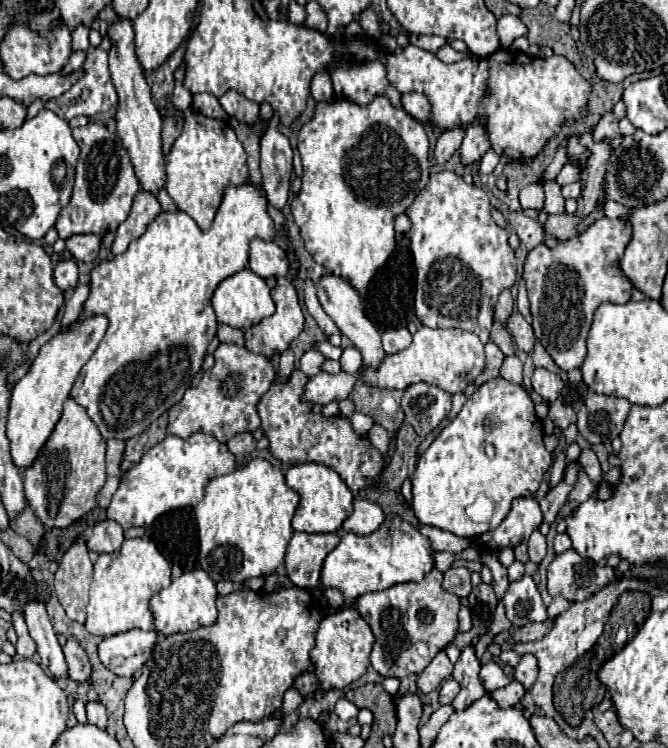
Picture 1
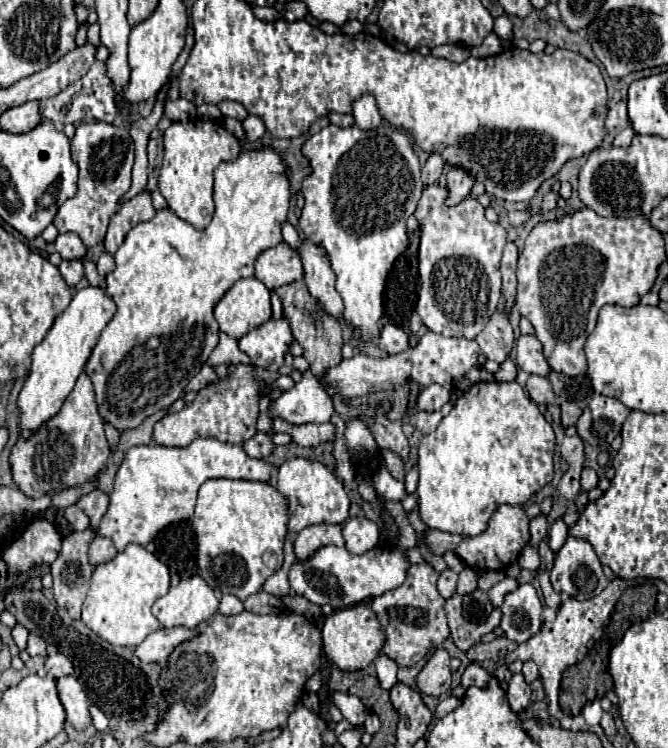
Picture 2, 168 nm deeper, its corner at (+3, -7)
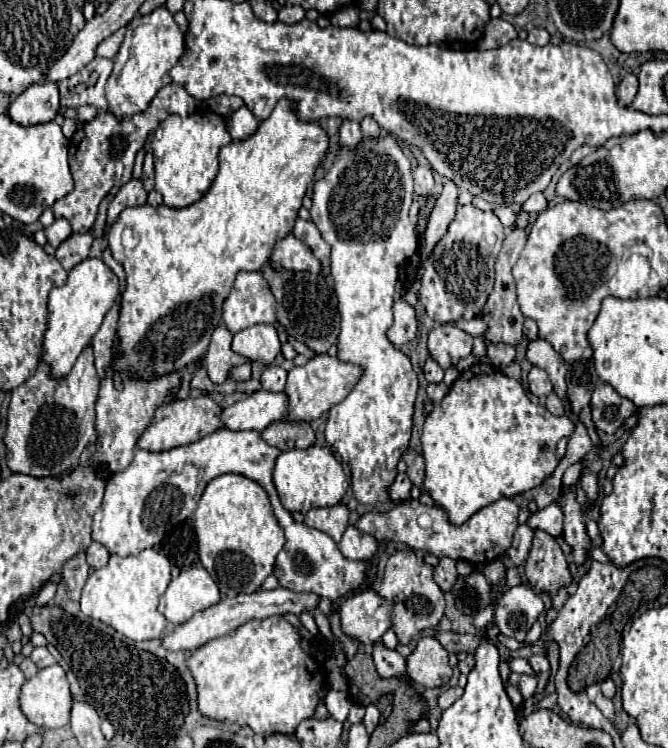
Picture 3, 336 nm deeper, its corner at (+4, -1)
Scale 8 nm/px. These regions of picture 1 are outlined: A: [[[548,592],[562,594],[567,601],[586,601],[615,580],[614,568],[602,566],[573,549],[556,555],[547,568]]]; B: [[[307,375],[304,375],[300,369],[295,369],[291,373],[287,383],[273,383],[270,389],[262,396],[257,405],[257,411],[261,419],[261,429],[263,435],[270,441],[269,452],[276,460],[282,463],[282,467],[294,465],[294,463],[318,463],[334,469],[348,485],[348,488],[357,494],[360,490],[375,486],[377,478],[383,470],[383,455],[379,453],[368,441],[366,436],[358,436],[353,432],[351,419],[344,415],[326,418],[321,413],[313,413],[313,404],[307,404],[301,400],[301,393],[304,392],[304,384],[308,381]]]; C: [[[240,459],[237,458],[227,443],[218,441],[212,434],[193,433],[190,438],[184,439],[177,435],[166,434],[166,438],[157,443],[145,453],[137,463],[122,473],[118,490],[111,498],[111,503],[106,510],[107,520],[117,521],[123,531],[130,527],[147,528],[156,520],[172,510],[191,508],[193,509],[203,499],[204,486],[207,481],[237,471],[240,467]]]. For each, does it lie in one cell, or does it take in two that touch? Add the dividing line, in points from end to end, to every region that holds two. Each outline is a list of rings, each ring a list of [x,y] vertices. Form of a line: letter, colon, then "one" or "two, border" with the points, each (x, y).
A: one
B: one
C: one

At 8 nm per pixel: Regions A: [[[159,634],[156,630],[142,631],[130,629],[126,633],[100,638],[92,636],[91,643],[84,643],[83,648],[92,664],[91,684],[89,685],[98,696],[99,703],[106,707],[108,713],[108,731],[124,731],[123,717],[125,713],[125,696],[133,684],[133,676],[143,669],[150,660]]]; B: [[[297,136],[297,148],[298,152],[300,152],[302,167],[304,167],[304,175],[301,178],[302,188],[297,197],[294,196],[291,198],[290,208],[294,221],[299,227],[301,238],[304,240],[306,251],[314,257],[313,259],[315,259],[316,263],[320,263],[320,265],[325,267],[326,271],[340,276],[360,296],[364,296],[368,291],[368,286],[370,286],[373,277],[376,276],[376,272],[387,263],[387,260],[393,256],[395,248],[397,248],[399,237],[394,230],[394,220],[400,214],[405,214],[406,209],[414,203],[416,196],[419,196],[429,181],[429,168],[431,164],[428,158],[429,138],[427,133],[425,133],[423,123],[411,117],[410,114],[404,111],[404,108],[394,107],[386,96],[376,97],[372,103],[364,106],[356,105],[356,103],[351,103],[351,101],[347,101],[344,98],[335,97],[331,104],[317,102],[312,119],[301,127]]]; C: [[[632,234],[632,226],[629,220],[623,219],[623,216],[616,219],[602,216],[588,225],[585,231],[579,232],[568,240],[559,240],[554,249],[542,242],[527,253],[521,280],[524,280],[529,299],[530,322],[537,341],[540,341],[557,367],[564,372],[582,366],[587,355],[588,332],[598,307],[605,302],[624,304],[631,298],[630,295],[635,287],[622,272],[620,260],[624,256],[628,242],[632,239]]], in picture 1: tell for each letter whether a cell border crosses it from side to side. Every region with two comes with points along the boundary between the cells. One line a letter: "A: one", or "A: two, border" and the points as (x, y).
A: two, border (103, 638), (97, 646), (100, 660), (117, 674), (132, 676)
B: one
C: one

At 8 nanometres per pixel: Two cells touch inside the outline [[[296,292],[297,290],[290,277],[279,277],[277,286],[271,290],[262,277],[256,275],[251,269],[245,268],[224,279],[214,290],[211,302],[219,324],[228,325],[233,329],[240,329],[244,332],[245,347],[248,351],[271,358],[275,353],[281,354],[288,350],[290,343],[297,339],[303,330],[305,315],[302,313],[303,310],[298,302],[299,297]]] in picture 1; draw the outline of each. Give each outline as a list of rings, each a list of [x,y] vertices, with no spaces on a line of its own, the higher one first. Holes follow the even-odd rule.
[[[247,268],[224,279],[214,290],[211,302],[219,324],[240,329],[242,332],[275,313],[275,304],[269,285],[262,277]]]
[[[279,277],[277,286],[271,290],[271,296],[275,304],[275,313],[271,317],[265,317],[250,329],[244,332],[245,347],[248,351],[264,357],[271,358],[272,355],[281,354],[290,348],[290,343],[297,339],[304,327],[305,315],[302,313],[302,307],[298,302],[297,290],[292,284],[290,277]]]

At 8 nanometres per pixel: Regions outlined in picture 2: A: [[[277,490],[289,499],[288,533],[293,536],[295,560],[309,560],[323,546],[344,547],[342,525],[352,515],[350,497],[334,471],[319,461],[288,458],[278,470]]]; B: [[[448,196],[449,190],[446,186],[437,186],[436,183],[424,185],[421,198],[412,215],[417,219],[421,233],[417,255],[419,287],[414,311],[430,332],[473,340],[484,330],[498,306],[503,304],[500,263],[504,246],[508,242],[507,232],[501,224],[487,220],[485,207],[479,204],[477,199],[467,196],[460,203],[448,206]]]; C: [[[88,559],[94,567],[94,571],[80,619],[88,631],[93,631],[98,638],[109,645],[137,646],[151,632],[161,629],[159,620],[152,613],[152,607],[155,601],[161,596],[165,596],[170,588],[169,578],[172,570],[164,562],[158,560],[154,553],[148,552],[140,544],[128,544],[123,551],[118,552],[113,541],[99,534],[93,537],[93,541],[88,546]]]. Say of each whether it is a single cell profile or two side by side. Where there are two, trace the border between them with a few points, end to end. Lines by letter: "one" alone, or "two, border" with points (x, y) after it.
A: two, border (341, 525), (337, 523), (316, 523), (303, 527), (293, 536)
B: one
C: two, border (118, 553), (110, 560), (99, 563), (94, 567)

